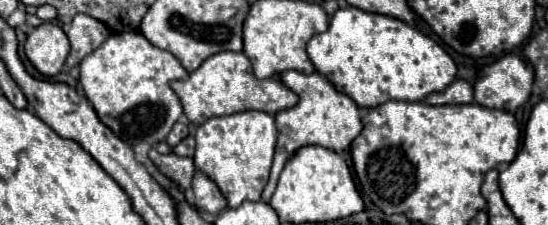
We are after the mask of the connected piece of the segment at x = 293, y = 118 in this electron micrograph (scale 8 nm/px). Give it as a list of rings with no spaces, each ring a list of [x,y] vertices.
[[[284,71],[282,73],[282,83],[286,87],[290,87],[298,97],[298,105],[292,109],[284,109],[276,113],[276,127],[278,127],[278,143],[276,143],[276,155],[274,155],[274,165],[272,165],[272,173],[268,179],[268,185],[262,193],[262,201],[270,201],[278,175],[282,173],[288,157],[306,145],[320,145],[326,149],[332,149],[336,153],[346,151],[352,141],[362,133],[362,119],[360,119],[360,109],[358,105],[348,97],[342,95],[340,91],[336,91],[332,87],[332,83],[320,75],[320,73],[300,73],[300,71]]]

